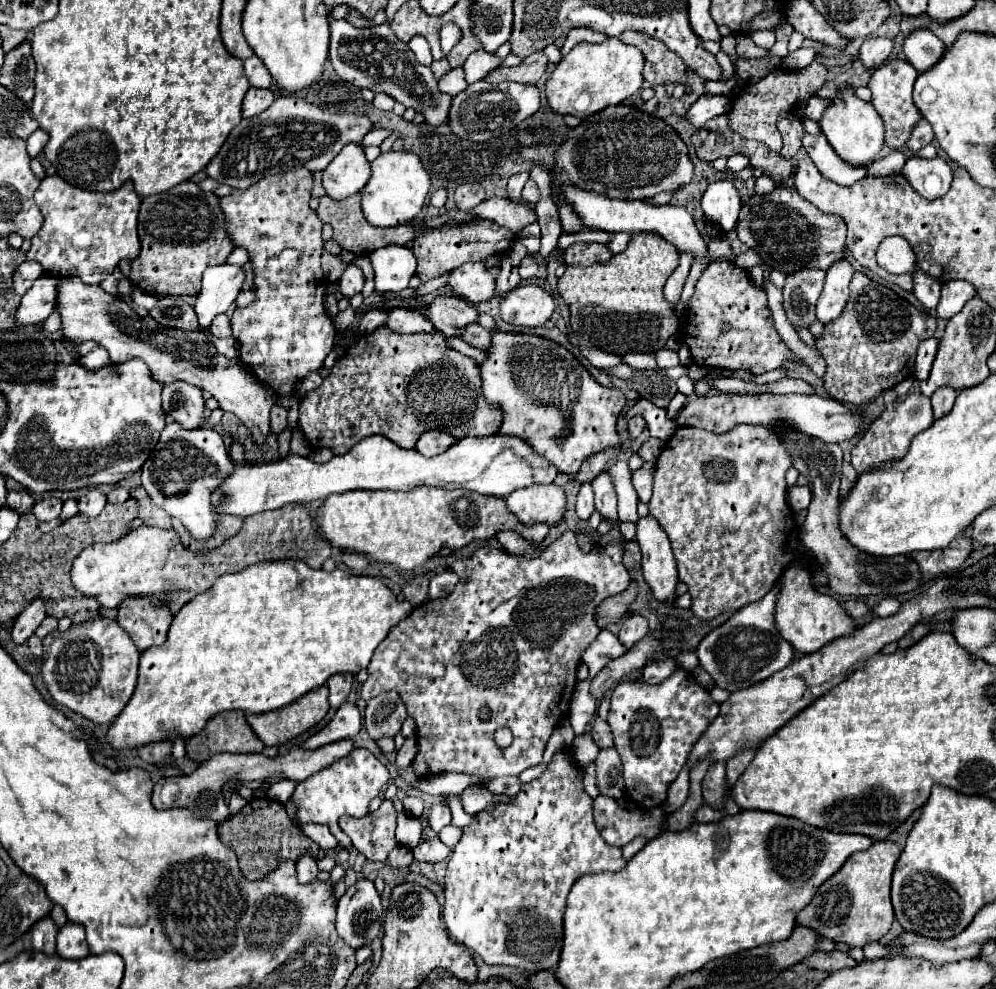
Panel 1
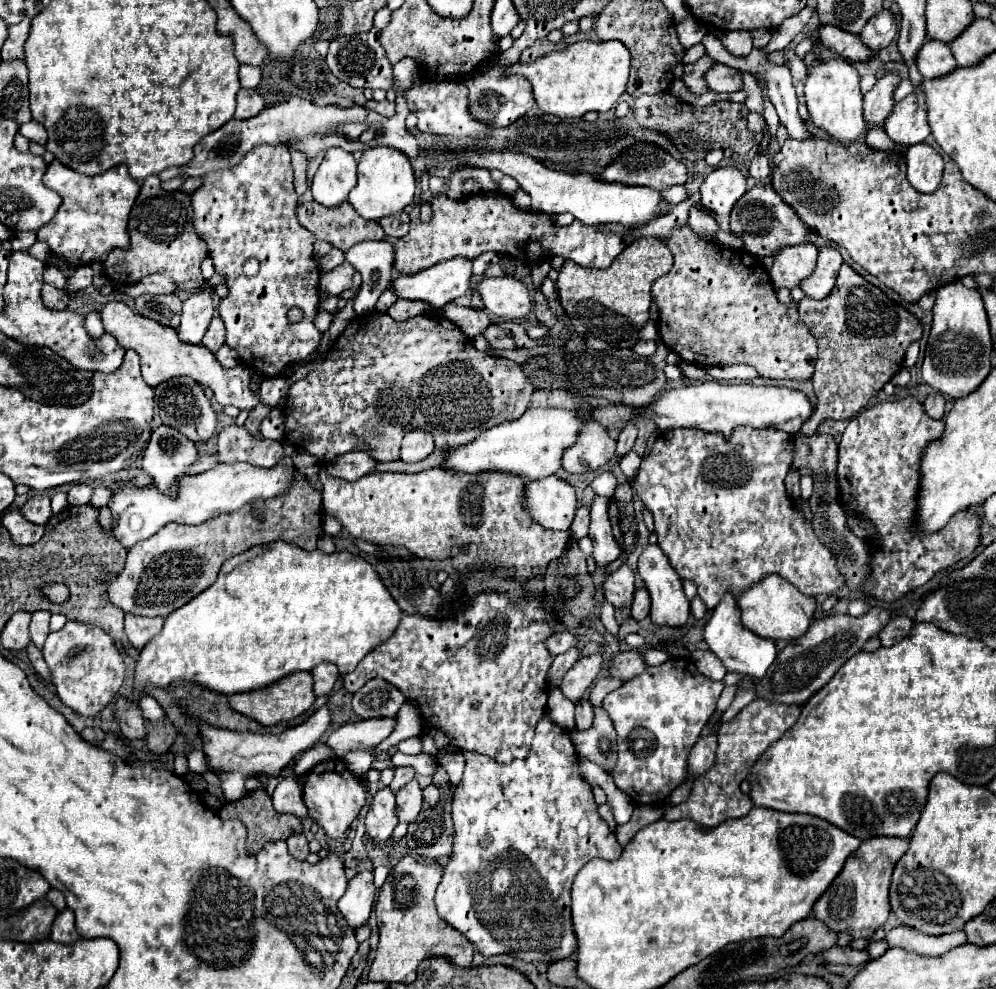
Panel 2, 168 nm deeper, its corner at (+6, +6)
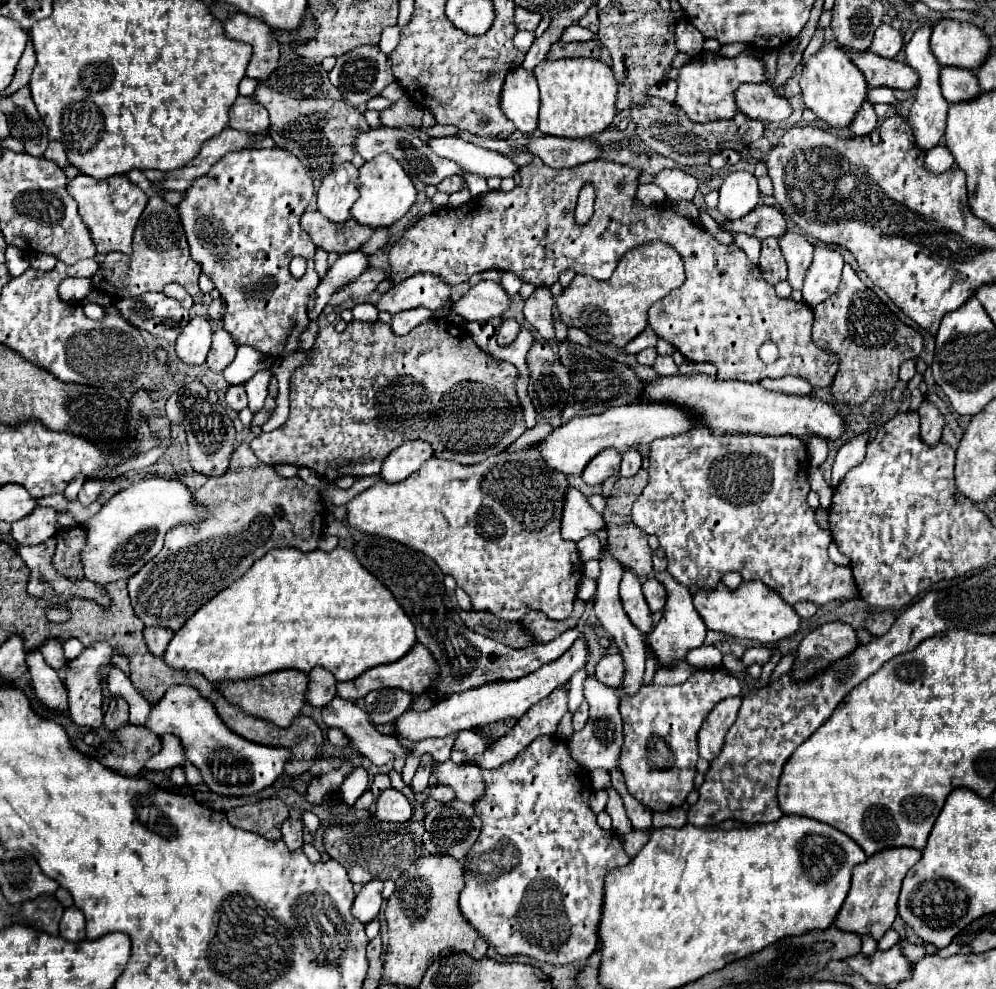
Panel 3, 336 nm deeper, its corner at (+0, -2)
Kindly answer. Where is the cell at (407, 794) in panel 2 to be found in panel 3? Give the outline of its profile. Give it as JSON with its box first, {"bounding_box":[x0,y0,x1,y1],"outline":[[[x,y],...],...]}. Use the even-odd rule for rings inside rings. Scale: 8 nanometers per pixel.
{"bounding_box":[410,768,430,794],"outline":[[[418,768],[418,772],[416,772],[410,786],[412,786],[412,790],[416,794],[424,794],[428,790],[428,786],[430,786],[430,772],[426,772],[426,768]]]}

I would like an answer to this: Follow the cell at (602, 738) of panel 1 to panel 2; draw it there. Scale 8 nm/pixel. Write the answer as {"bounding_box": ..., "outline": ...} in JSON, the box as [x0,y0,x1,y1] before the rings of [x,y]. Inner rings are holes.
{"bounding_box":[576,698,594,730],"outline":[[[586,698],[578,700],[578,702],[576,702],[576,728],[578,728],[578,730],[590,728],[590,726],[592,726],[592,716],[594,716],[592,704],[590,704]]]}

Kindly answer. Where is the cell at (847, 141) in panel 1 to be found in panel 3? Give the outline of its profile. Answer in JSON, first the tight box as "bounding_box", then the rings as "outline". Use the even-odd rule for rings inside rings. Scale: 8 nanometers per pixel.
{"bounding_box":[800,42,868,130],"outline":[[[824,42],[822,50],[808,60],[806,68],[802,70],[800,88],[802,88],[806,106],[834,130],[846,130],[852,124],[868,92],[864,74],[846,56],[846,50],[840,48],[838,44],[828,44],[828,42]]]}

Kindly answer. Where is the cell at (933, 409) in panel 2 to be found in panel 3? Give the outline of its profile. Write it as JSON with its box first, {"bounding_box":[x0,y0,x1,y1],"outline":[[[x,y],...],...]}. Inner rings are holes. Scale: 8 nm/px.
{"bounding_box":[920,400,944,444],"outline":[[[922,400],[920,408],[920,436],[926,440],[926,444],[936,444],[942,436],[942,428],[944,428],[944,416],[942,412],[930,402],[930,400]]]}

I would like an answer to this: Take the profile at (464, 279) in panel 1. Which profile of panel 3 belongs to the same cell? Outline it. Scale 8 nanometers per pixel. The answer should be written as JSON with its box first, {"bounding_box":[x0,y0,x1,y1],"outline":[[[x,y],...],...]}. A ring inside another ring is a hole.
{"bounding_box":[376,274,452,314],"outline":[[[414,274],[400,284],[394,284],[376,304],[378,310],[386,310],[390,314],[410,310],[410,308],[430,308],[438,310],[450,304],[452,286],[440,276],[432,274]]]}

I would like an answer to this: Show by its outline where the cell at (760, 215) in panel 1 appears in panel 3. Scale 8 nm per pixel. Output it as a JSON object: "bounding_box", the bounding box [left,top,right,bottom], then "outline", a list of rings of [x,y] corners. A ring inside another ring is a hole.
{"bounding_box":[722,206,786,240],"outline":[[[758,206],[734,222],[724,222],[722,228],[730,232],[742,230],[750,236],[756,236],[758,240],[766,240],[782,238],[786,234],[786,220],[784,214],[774,206]]]}

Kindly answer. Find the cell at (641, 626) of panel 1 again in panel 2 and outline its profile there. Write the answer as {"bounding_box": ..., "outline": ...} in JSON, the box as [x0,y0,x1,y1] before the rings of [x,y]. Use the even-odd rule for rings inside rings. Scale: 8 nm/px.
{"bounding_box":[632,586,650,620],"outline":[[[642,586],[636,590],[634,594],[634,604],[632,604],[632,618],[634,620],[642,620],[646,618],[650,612],[650,596],[648,596],[648,590]]]}

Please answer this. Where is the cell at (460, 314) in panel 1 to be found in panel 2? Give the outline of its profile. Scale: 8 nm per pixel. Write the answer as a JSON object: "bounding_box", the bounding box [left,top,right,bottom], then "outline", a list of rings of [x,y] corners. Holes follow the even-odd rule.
{"bounding_box":[442,302,492,338],"outline":[[[454,302],[446,304],[442,308],[442,314],[452,320],[458,328],[462,328],[462,332],[468,338],[474,338],[476,334],[482,334],[492,322],[488,318],[488,314],[484,310],[472,310],[472,308],[464,308],[464,306],[456,306]]]}

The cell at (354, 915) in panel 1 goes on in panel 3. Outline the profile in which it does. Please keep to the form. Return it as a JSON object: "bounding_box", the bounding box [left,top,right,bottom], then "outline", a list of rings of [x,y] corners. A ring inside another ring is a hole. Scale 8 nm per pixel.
{"bounding_box":[352,880,382,924],"outline":[[[370,880],[358,892],[358,896],[354,900],[354,906],[352,906],[352,914],[362,924],[368,924],[378,916],[380,906],[382,906],[382,882],[380,880]]]}

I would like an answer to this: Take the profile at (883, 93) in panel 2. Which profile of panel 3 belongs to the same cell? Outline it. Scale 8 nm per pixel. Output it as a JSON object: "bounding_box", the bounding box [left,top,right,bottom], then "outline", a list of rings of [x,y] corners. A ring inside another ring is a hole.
{"bounding_box":[850,102,878,136],"outline":[[[870,102],[862,104],[862,112],[854,118],[854,124],[850,124],[850,130],[854,136],[864,136],[870,134],[878,126],[878,116],[874,112],[874,106]]]}

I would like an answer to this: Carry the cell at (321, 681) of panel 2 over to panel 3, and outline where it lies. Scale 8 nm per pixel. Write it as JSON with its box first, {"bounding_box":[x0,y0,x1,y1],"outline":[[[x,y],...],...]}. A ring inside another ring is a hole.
{"bounding_box":[306,668,336,706],"outline":[[[314,668],[310,672],[310,690],[306,692],[306,700],[312,706],[326,706],[336,696],[336,680],[326,668]]]}

